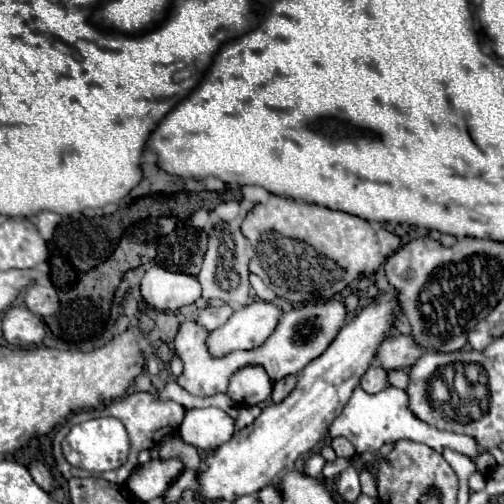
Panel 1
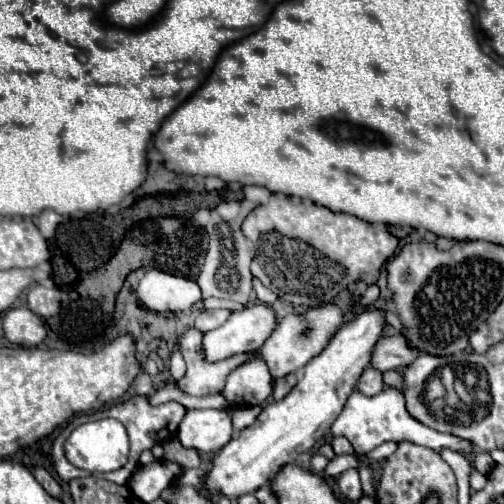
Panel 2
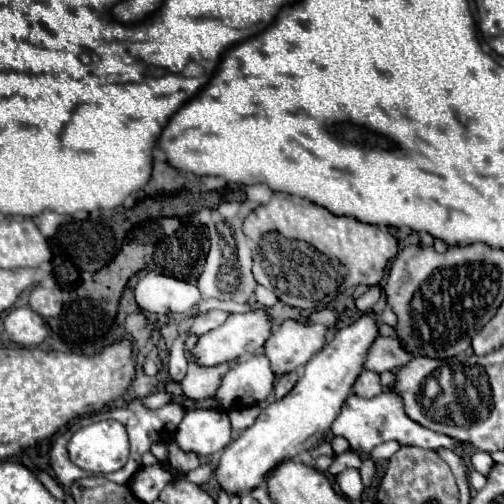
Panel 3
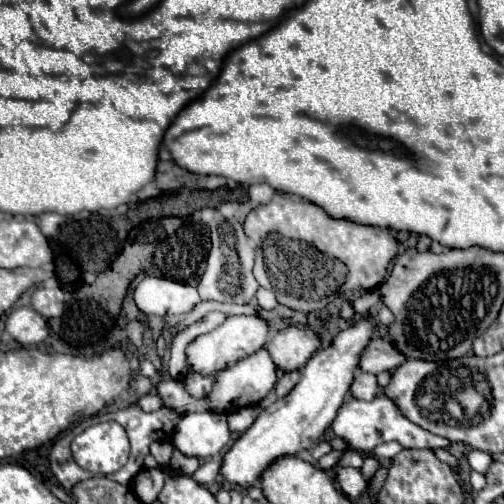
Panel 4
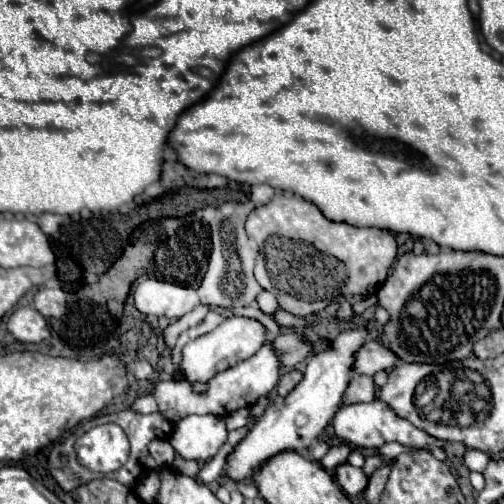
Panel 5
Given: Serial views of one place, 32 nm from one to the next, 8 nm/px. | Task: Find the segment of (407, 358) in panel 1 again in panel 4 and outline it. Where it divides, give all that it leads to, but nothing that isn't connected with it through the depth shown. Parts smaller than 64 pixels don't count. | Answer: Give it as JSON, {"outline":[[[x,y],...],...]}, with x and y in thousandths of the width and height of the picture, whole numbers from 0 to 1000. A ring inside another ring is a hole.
{"outline":[[[738,671],[730,679],[730,687],[722,690],[722,698],[714,702],[714,718],[710,730],[718,738],[738,738],[738,742],[754,742],[762,734],[782,734],[802,718],[802,706],[782,690],[782,683],[774,675],[758,675],[758,671]]]}

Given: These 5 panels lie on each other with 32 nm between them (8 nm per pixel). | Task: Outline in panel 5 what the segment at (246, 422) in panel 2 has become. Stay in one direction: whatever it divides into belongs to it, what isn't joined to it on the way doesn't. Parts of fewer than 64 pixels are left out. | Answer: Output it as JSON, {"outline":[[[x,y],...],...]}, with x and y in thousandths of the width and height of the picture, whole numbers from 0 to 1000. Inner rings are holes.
{"outline":[[[488,810],[468,813],[468,817],[460,817],[460,821],[448,825],[448,849],[452,849],[452,853],[480,849],[480,845],[492,841],[492,833],[496,833],[496,829],[492,829],[492,813],[488,813]]]}

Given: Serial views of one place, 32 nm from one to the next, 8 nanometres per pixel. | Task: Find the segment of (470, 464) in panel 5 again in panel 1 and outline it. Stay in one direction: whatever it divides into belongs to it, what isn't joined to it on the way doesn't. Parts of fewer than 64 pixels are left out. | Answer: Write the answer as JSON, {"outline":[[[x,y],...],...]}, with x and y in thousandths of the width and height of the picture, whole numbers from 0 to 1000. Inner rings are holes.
{"outline":[[[952,897],[952,905],[940,909],[940,921],[944,921],[948,937],[956,937],[960,944],[968,944],[984,929],[984,913],[976,909],[972,897]]]}

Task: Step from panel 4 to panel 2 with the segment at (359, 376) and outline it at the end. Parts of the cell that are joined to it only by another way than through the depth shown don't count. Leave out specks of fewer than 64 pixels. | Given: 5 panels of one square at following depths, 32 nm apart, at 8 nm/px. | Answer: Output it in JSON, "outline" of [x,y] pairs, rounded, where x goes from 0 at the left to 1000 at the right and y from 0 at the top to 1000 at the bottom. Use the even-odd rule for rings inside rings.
{"outline":[[[726,730],[706,762],[706,774],[718,778],[722,786],[746,786],[762,774],[762,762],[758,762],[758,738],[742,734],[742,730]]]}

